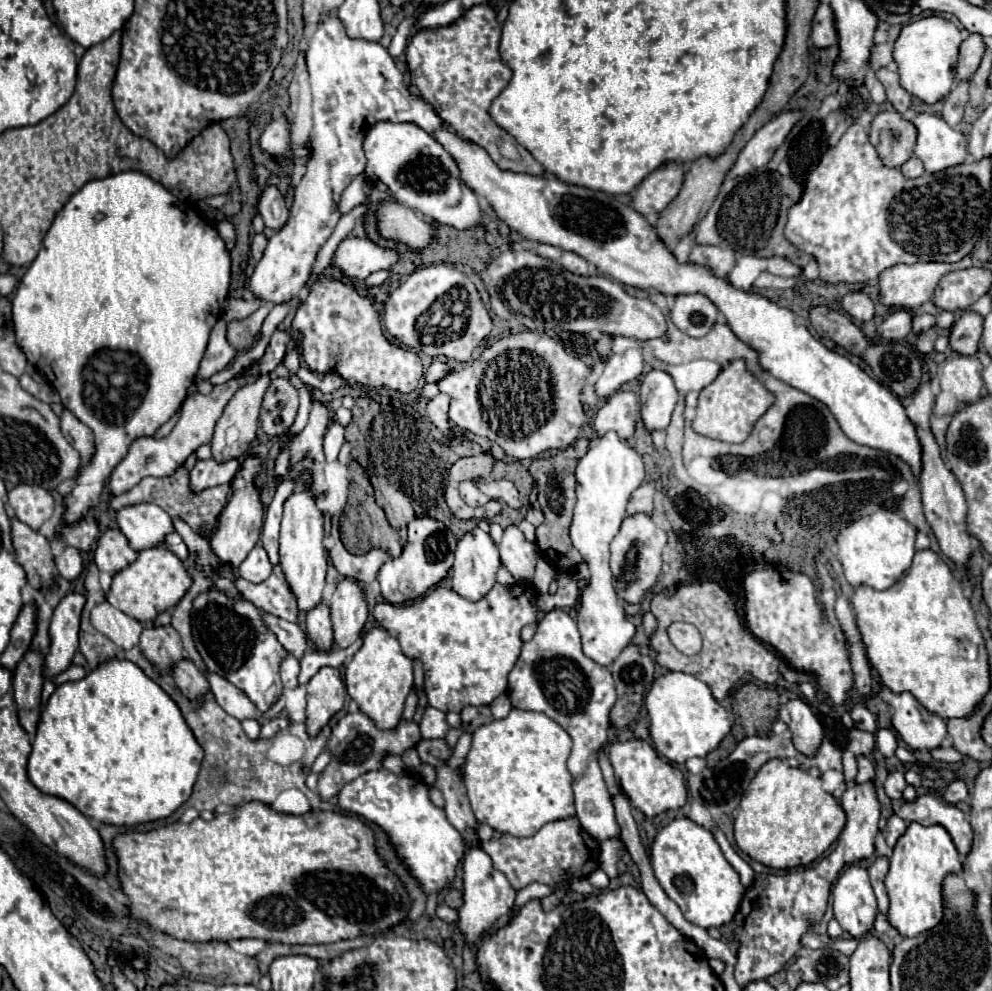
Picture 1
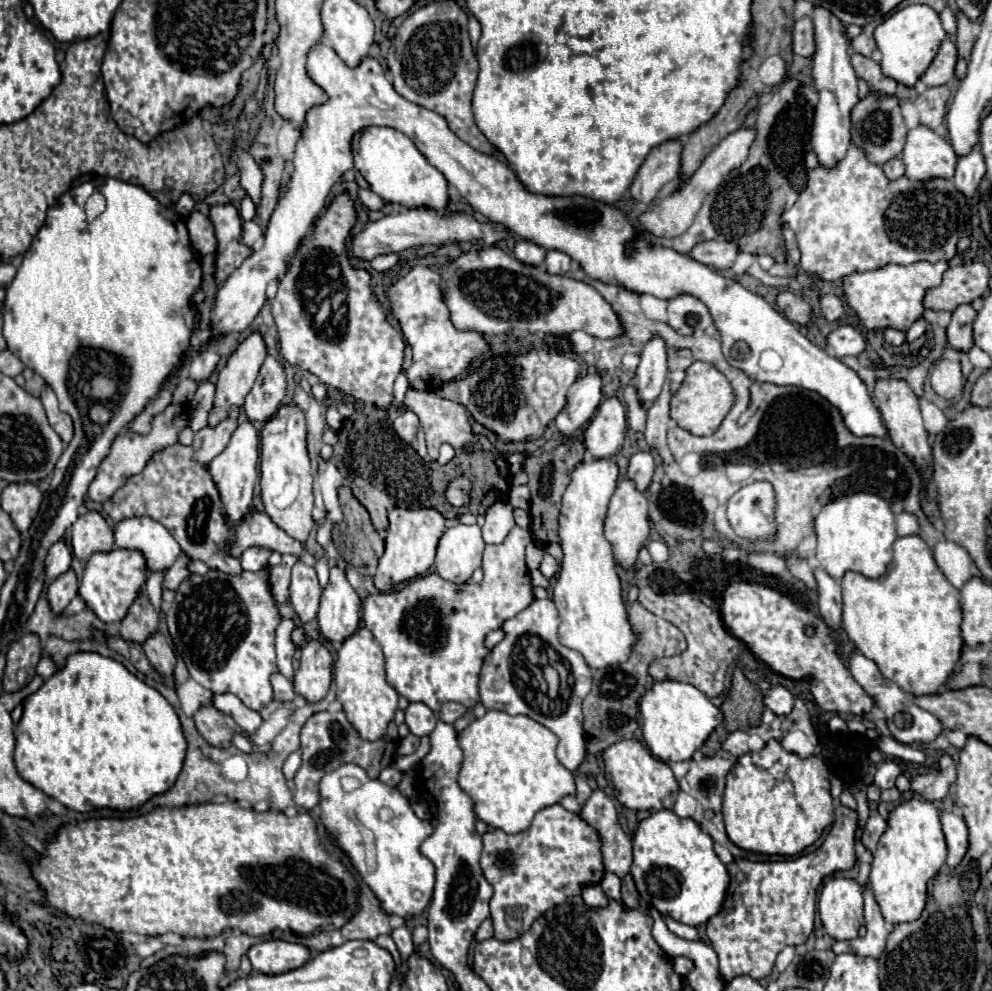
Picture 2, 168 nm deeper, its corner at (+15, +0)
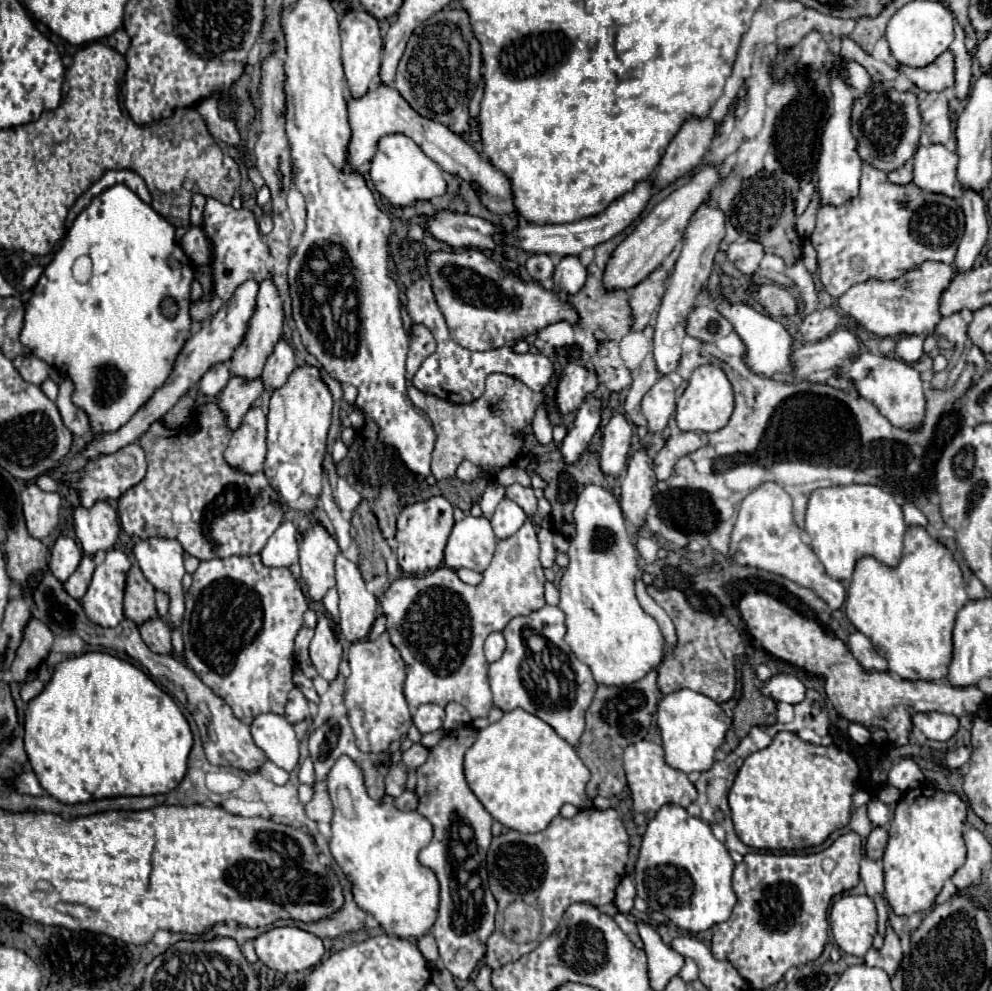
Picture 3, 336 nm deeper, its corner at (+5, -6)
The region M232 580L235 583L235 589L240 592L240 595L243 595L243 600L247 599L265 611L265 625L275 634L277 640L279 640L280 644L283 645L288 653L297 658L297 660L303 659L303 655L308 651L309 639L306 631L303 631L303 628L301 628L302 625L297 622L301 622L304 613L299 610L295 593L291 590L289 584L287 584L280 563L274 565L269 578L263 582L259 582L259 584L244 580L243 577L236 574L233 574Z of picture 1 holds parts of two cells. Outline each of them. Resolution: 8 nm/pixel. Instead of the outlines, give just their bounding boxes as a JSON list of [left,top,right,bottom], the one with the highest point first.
[[232,563,304,622],[264,613,309,660]]

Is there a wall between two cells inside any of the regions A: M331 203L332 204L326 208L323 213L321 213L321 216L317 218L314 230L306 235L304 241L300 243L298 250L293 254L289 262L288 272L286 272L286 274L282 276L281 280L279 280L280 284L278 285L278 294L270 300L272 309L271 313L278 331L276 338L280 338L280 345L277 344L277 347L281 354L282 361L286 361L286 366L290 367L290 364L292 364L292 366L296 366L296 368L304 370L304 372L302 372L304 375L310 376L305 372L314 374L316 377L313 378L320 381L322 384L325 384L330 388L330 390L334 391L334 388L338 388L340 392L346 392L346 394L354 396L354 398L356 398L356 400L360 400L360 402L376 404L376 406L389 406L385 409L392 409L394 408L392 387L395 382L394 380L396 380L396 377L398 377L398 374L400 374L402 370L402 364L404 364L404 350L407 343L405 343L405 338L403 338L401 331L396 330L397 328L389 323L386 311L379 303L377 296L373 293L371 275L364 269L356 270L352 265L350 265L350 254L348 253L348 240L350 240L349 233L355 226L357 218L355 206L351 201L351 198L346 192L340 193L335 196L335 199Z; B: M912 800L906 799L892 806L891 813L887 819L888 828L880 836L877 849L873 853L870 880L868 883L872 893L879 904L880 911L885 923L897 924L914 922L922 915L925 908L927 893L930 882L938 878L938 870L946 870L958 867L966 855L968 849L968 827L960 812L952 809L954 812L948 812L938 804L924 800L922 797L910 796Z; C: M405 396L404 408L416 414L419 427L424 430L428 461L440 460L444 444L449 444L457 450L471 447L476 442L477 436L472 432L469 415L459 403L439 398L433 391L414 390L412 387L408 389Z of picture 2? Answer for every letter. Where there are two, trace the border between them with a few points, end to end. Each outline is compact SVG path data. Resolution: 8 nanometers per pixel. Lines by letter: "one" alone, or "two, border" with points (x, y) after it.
A: one
B: two, border (940, 808), (939, 820), (946, 845), (946, 859), (944, 862), (946, 867)
C: one

